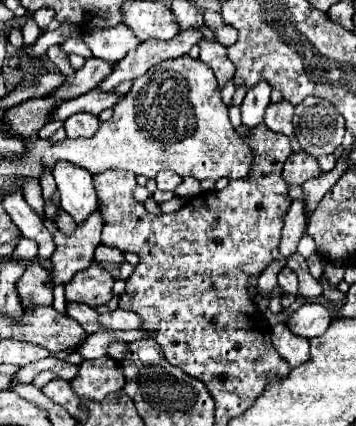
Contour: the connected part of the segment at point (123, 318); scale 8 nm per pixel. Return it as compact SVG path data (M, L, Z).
M117 308L115 312L101 314L99 322L111 330L131 330L131 328L139 328L139 324L141 324L141 320L135 312L127 312L121 308Z

